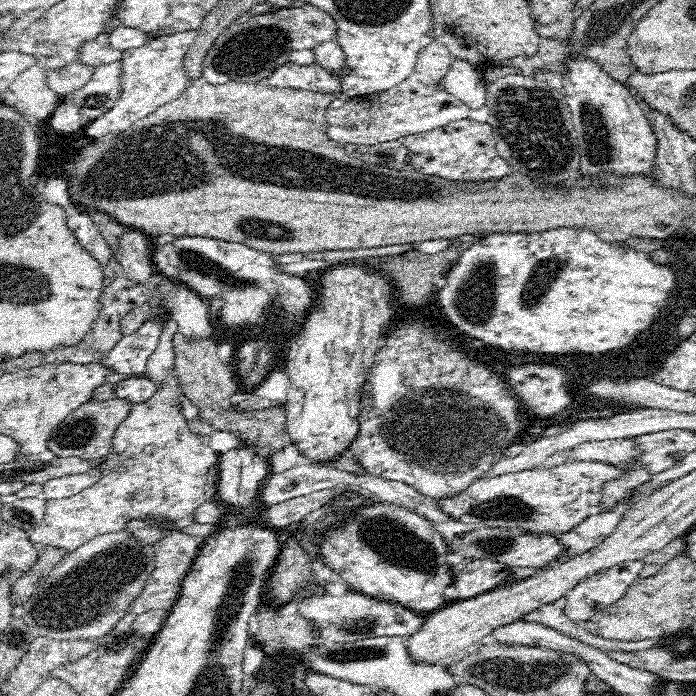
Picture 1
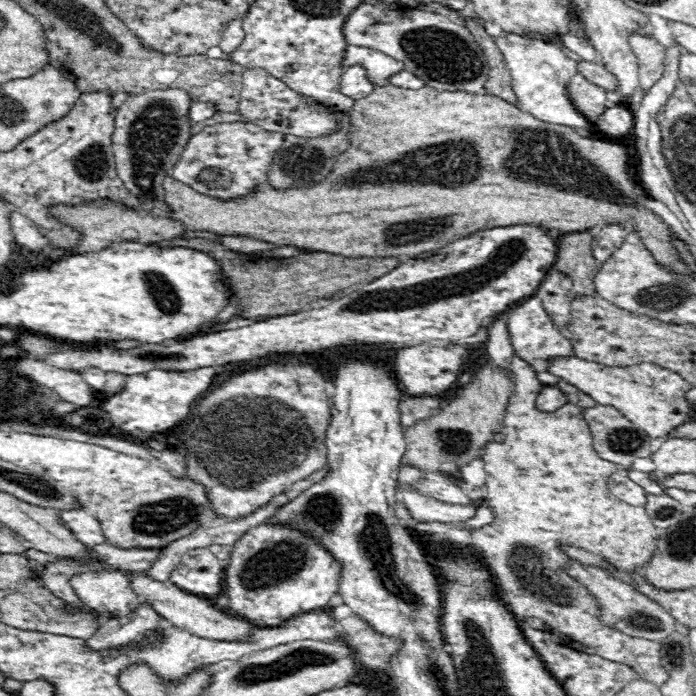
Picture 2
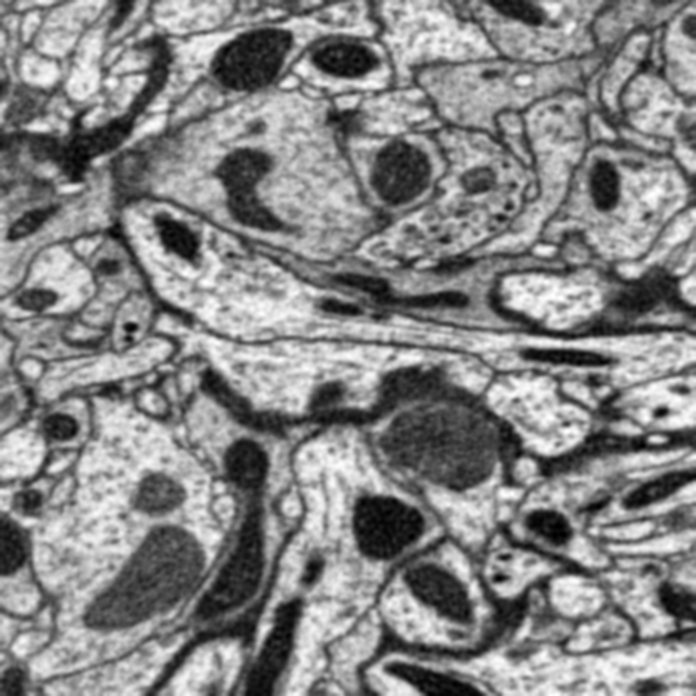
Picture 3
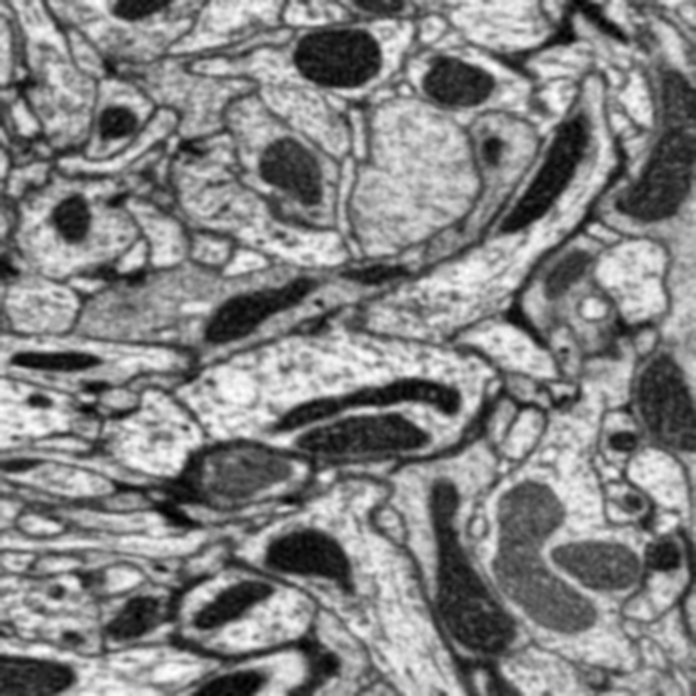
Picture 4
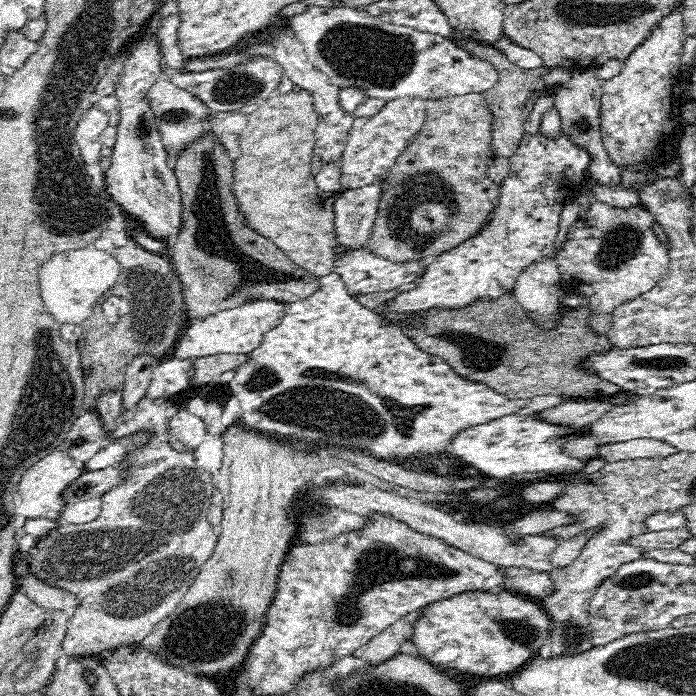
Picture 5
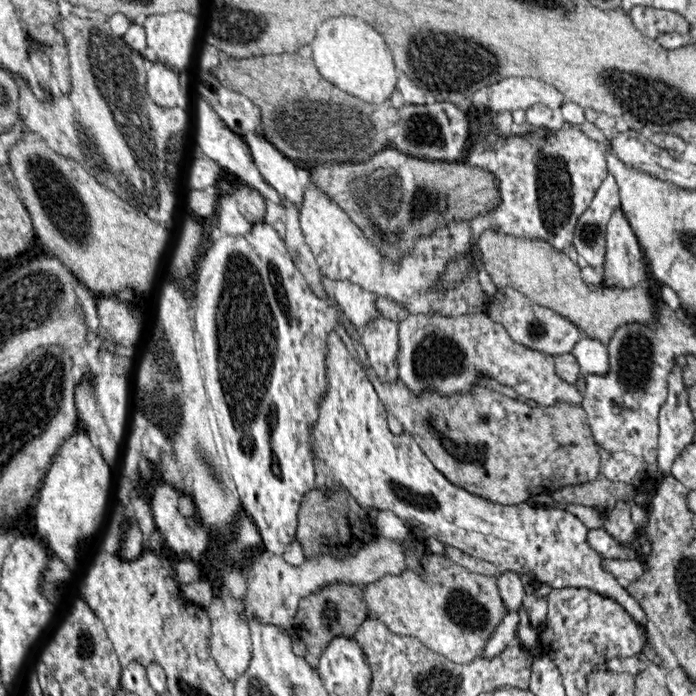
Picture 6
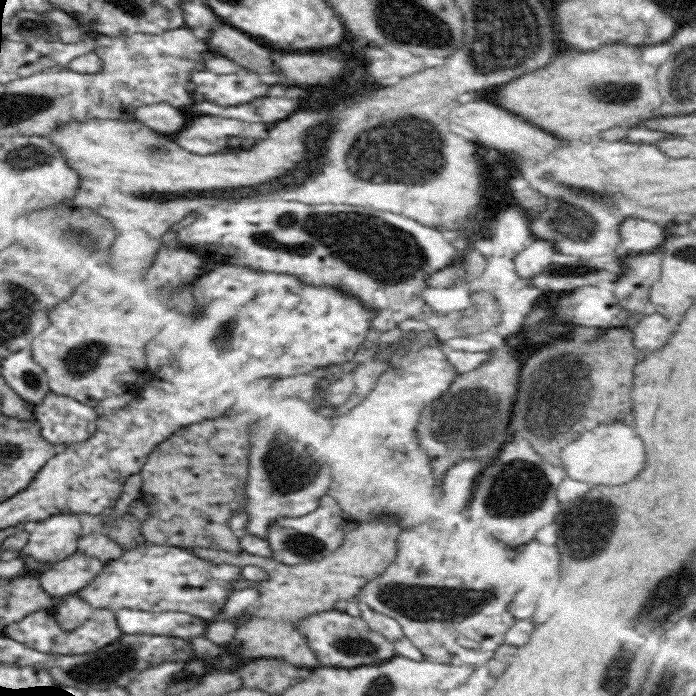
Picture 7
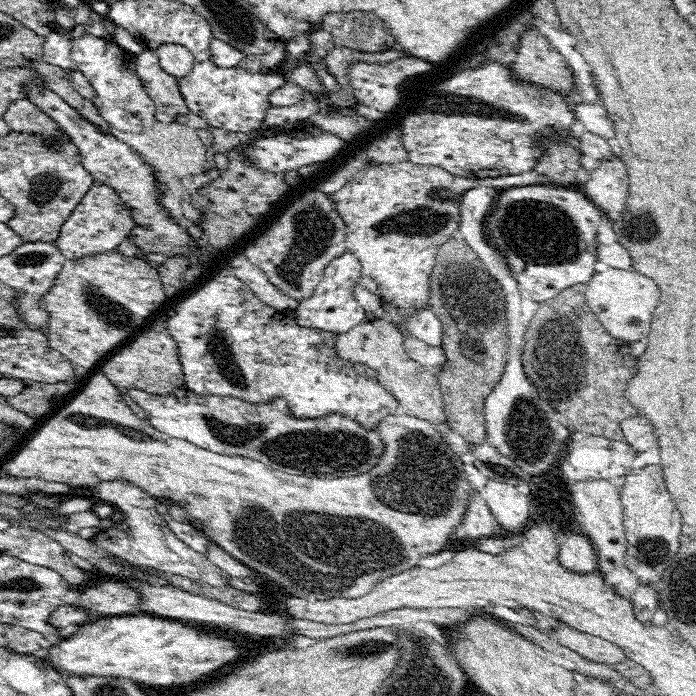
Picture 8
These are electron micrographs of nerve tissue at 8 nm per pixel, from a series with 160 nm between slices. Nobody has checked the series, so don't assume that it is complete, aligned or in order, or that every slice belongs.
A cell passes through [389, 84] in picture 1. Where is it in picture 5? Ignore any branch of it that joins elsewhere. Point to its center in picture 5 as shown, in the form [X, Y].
[476, 7]

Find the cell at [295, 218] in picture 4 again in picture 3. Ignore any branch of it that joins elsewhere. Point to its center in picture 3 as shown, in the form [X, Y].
[394, 176]

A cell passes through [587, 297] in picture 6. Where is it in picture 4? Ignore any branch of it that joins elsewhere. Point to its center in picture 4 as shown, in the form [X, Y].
[417, 183]

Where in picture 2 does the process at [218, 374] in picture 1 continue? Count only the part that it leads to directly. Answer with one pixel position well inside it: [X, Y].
[452, 437]

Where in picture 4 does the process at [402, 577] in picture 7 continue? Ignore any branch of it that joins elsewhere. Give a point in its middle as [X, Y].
[555, 96]

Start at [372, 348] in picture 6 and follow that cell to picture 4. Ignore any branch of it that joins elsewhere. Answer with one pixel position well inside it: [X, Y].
[199, 169]

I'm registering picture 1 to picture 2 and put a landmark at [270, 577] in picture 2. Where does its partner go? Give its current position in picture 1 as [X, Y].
[425, 577]

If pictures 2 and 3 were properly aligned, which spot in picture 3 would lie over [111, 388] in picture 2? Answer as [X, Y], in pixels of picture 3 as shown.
[580, 387]

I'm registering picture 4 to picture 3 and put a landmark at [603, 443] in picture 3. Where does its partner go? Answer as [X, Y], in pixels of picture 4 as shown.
[86, 444]

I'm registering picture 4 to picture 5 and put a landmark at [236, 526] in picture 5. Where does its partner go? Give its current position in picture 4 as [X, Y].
[460, 545]

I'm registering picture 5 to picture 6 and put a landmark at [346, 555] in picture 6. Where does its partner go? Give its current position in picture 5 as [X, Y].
[536, 357]

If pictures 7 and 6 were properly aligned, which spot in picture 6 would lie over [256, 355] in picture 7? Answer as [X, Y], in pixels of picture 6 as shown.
[358, 433]

